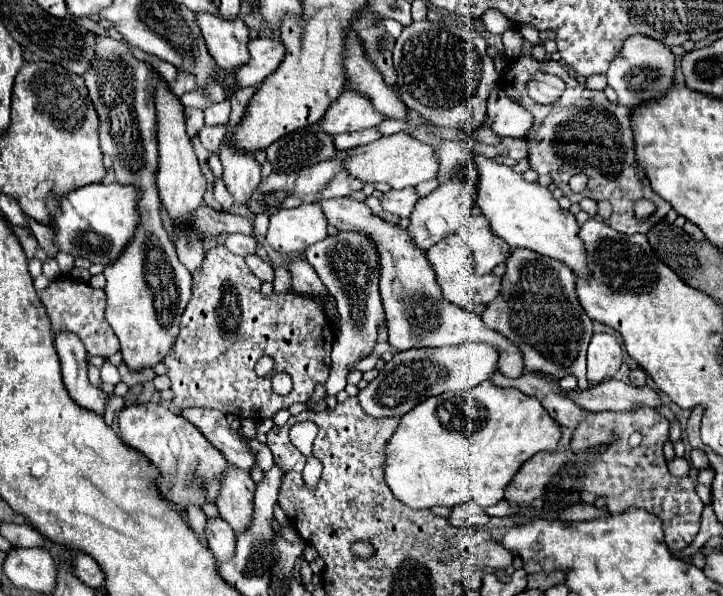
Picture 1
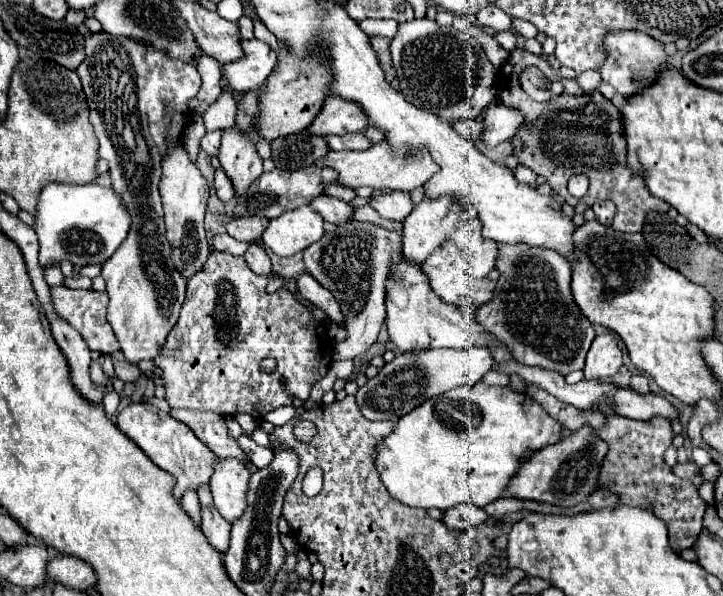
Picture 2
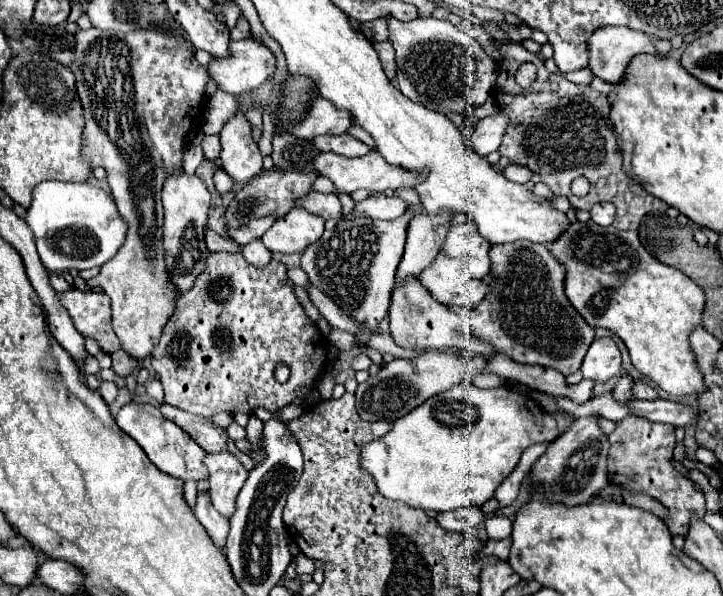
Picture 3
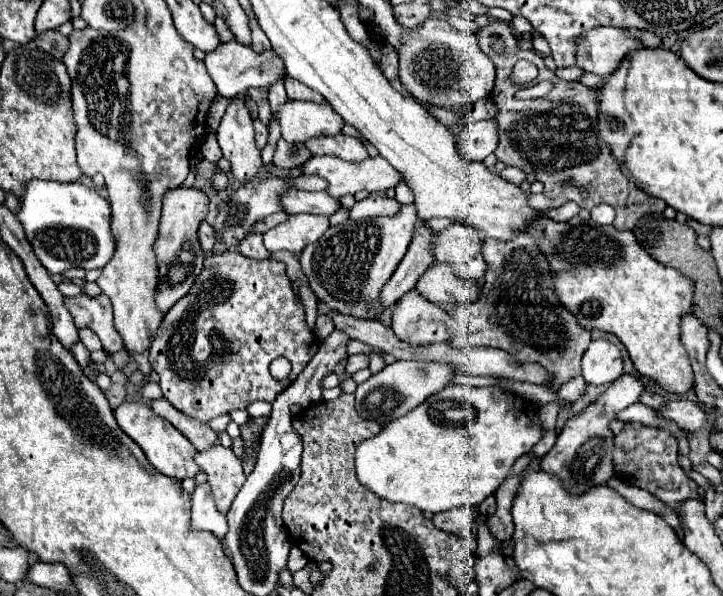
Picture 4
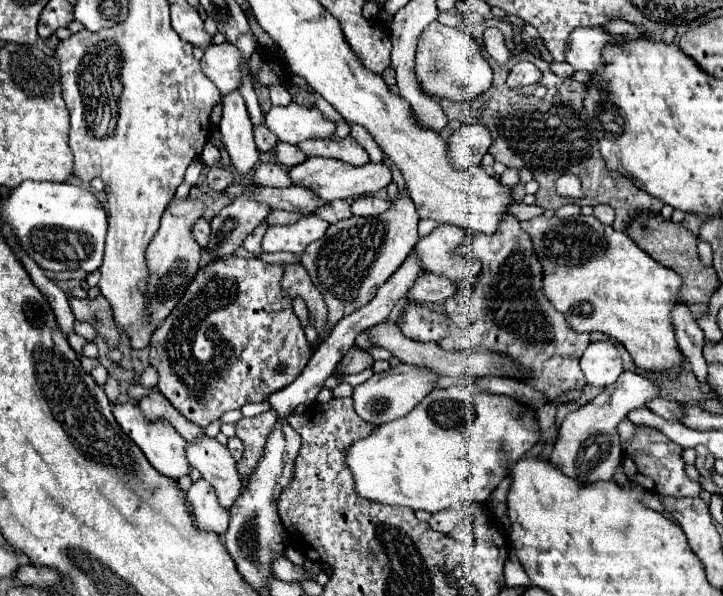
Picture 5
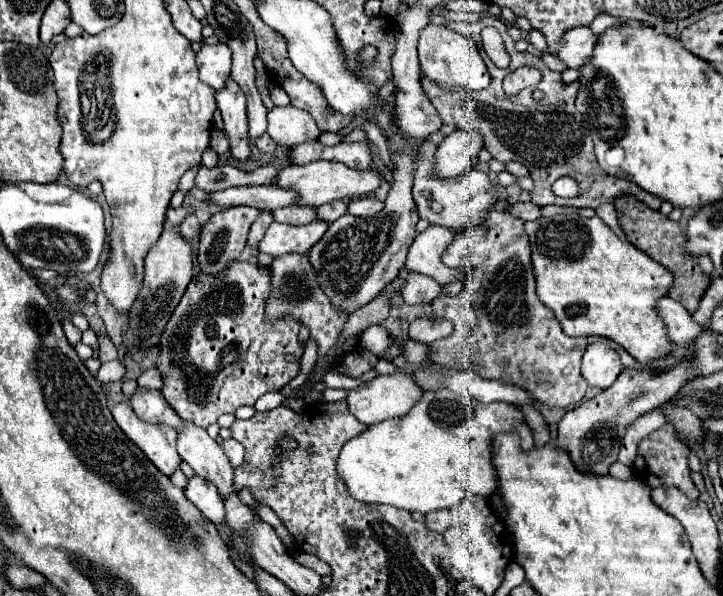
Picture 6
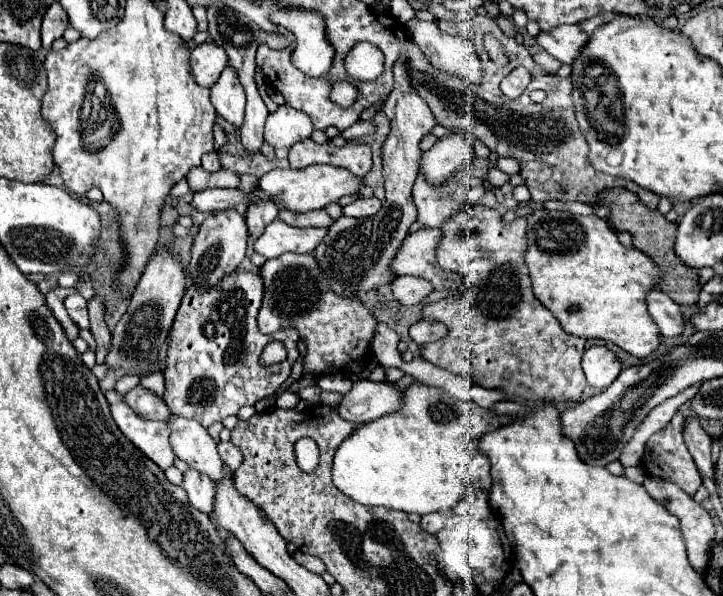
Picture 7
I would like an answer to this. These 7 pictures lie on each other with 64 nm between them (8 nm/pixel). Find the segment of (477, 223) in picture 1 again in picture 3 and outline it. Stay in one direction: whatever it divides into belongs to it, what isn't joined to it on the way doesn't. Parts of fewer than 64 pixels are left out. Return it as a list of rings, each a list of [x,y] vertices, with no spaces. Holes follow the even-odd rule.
[[[474,220],[454,226],[454,230],[448,232],[442,250],[448,252],[448,256],[462,260],[466,274],[474,274],[474,278],[484,278],[490,272],[490,242],[480,236]]]

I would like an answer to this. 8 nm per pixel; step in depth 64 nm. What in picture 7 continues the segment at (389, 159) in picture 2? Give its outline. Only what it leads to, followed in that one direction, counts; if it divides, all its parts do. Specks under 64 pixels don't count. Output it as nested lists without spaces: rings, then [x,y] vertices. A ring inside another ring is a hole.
[[[312,164],[312,166],[300,168],[300,170],[292,170],[292,168],[272,170],[260,178],[258,186],[264,192],[268,192],[268,196],[276,198],[280,206],[294,210],[294,212],[310,212],[310,210],[324,208],[326,204],[336,202],[342,196],[356,194],[364,186],[364,180],[356,178],[352,172],[338,168],[338,166],[334,168],[330,164]]]

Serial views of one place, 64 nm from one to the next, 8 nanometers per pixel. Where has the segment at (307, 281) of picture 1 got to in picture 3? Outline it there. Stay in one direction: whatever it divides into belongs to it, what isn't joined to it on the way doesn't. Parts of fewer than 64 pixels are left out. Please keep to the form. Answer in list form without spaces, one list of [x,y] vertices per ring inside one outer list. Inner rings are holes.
[[[308,282],[308,298],[310,302],[320,310],[320,314],[330,322],[330,326],[334,328],[340,328],[340,330],[346,330],[350,334],[356,334],[360,332],[360,328],[356,328],[356,324],[352,324],[352,318],[346,316],[332,298],[328,298],[324,292],[320,292],[314,284]]]

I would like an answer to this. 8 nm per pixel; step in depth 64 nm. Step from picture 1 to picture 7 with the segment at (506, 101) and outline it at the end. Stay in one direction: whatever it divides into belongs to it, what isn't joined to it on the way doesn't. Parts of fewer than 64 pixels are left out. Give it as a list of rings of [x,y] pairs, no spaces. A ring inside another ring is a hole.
[[[462,134],[440,138],[428,152],[422,154],[420,172],[432,184],[444,184],[448,178],[464,170],[474,160],[474,140]]]

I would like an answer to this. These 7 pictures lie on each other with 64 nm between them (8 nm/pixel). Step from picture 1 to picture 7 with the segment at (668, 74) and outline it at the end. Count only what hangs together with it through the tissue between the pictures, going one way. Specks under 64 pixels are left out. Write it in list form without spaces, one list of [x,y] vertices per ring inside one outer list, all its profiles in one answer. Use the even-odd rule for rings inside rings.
[[[560,26],[552,32],[540,32],[536,38],[540,48],[564,64],[572,64],[588,40],[588,34],[580,26]]]

